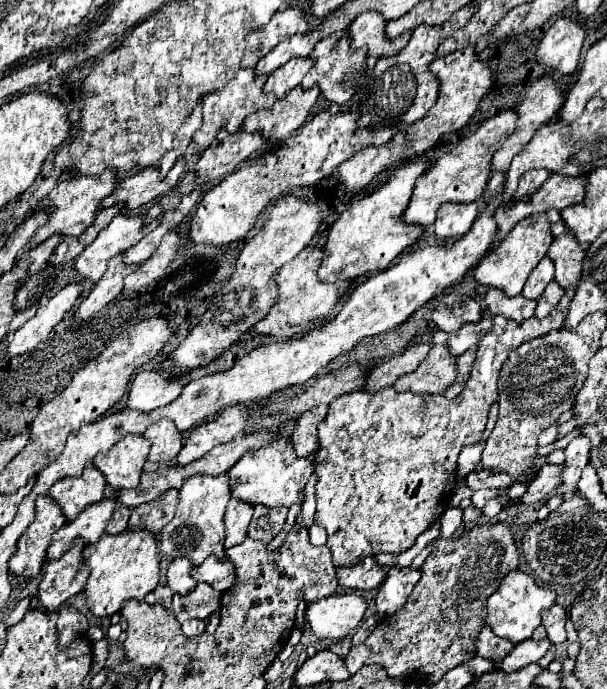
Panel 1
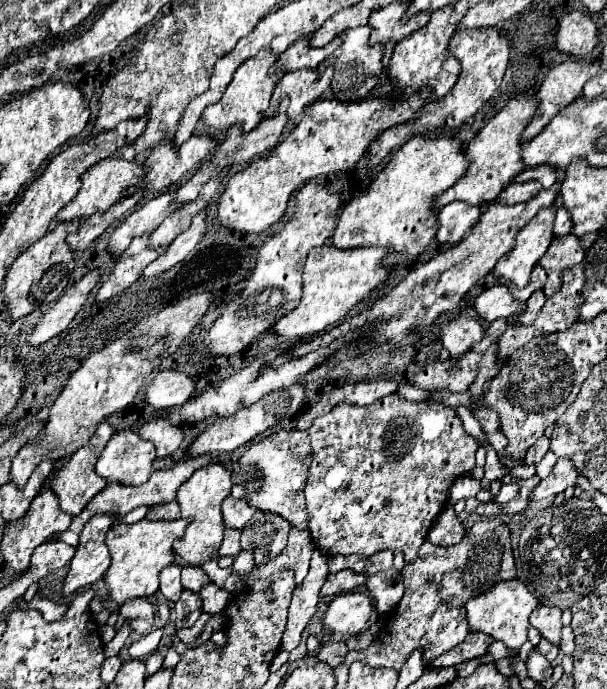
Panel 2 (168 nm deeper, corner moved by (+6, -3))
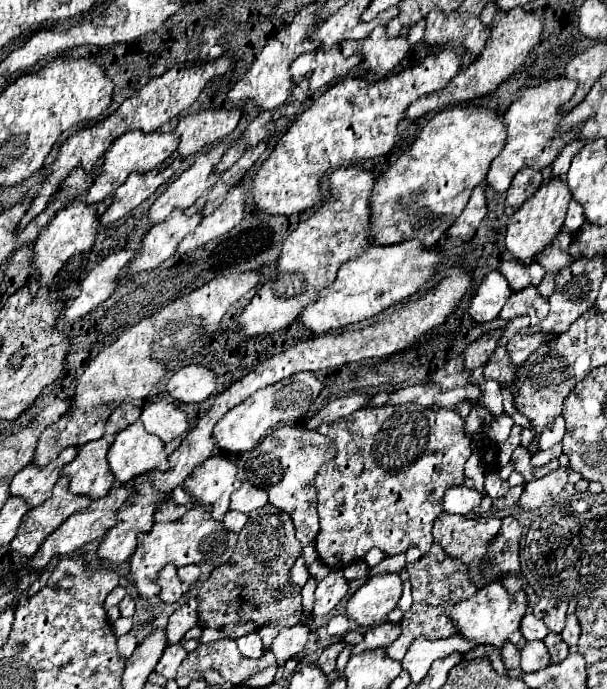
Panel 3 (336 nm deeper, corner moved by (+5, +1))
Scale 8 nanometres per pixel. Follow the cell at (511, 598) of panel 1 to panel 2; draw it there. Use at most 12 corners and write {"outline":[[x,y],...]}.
{"outline":[[518,579],[466,605],[468,625],[518,651],[540,601]]}

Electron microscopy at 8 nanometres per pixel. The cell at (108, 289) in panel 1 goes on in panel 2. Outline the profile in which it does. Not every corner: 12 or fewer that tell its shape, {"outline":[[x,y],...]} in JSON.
{"outline":[[136,237],[98,289],[96,303],[128,289],[166,247]]}

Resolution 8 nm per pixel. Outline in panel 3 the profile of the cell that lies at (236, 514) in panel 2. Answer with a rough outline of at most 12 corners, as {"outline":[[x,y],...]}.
{"outline":[[251,481],[231,497],[231,509],[241,513],[261,509],[267,491]]}

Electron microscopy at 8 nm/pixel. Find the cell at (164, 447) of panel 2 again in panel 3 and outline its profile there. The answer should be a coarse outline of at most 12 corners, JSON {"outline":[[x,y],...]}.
{"outline":[[171,401],[147,405],[145,429],[163,443],[183,437],[187,415]]}

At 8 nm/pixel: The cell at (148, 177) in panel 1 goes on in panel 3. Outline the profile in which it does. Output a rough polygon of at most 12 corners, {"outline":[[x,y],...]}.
{"outline":[[199,109],[175,133],[175,157],[221,143],[237,127],[241,109]]}

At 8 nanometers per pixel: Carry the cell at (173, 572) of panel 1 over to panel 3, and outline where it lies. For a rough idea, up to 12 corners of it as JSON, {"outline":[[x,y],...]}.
{"outline":[[175,565],[157,573],[159,599],[175,603],[181,599],[181,581]]}

